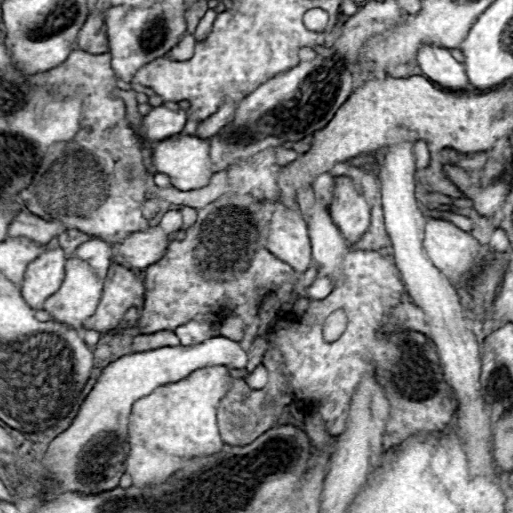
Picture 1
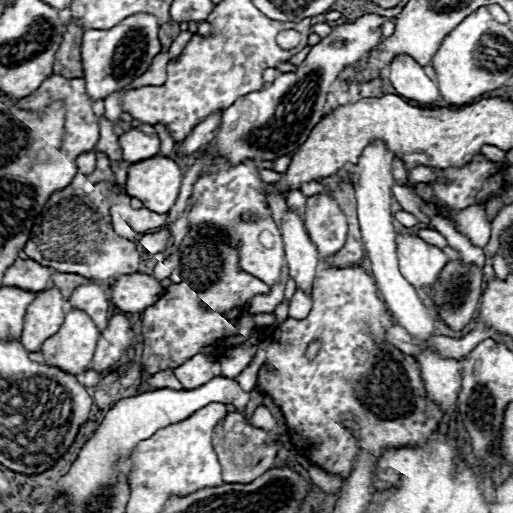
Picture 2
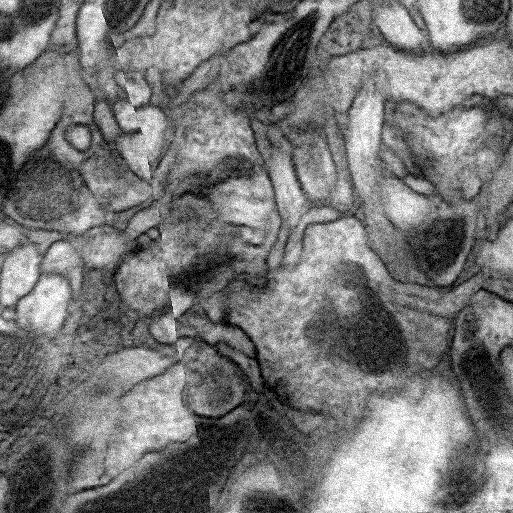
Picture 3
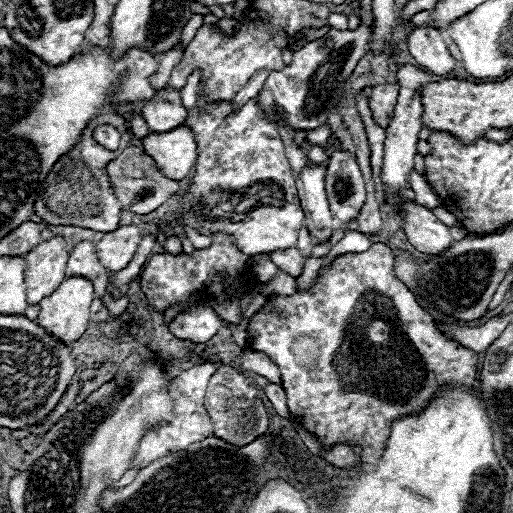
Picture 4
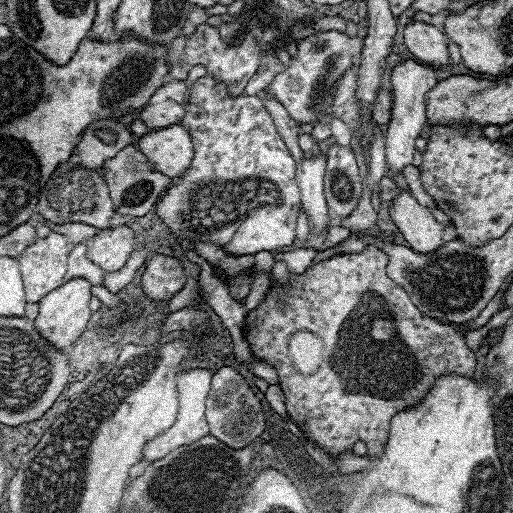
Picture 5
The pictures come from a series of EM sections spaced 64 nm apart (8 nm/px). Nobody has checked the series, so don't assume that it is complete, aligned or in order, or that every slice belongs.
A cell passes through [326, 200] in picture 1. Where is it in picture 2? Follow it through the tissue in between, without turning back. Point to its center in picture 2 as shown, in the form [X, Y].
[296, 200]

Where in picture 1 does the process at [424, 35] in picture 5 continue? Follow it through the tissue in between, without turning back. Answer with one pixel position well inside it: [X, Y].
[437, 63]

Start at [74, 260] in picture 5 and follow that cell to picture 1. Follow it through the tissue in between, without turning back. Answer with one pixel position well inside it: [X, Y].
[97, 252]

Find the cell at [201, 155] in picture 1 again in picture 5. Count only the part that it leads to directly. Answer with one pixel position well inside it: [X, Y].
[171, 151]

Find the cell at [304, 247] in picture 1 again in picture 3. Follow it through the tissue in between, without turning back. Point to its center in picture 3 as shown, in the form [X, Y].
[216, 154]

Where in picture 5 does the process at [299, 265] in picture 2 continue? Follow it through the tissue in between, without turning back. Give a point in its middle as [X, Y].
[310, 173]

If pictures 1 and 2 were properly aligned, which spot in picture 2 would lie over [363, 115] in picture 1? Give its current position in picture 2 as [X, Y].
[338, 135]

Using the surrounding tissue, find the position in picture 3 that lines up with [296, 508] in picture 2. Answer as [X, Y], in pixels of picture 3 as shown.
[268, 442]

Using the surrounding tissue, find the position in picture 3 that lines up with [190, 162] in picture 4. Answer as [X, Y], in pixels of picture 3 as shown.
[157, 137]

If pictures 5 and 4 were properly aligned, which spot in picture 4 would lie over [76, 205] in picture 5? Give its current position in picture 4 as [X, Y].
[76, 205]

